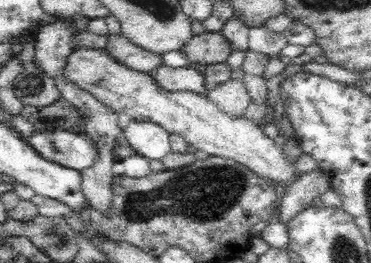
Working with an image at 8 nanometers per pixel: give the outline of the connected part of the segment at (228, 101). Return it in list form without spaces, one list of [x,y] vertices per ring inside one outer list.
[[[231,78],[225,83],[210,89],[205,94],[209,100],[219,106],[221,111],[235,118],[244,117],[244,111],[252,102],[249,92],[245,88],[245,82],[241,78]]]

